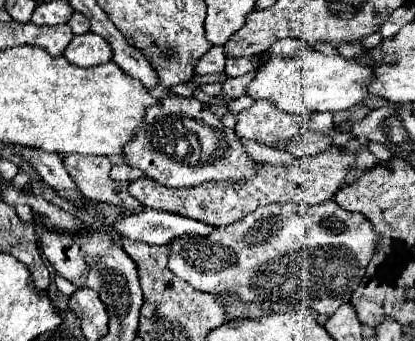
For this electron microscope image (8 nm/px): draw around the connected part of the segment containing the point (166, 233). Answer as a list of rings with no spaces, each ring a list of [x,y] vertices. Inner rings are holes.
[[[145,208],[137,216],[119,222],[117,228],[113,228],[113,232],[149,244],[167,244],[179,236],[207,236],[215,232],[215,228],[191,218],[181,218],[177,214]]]

